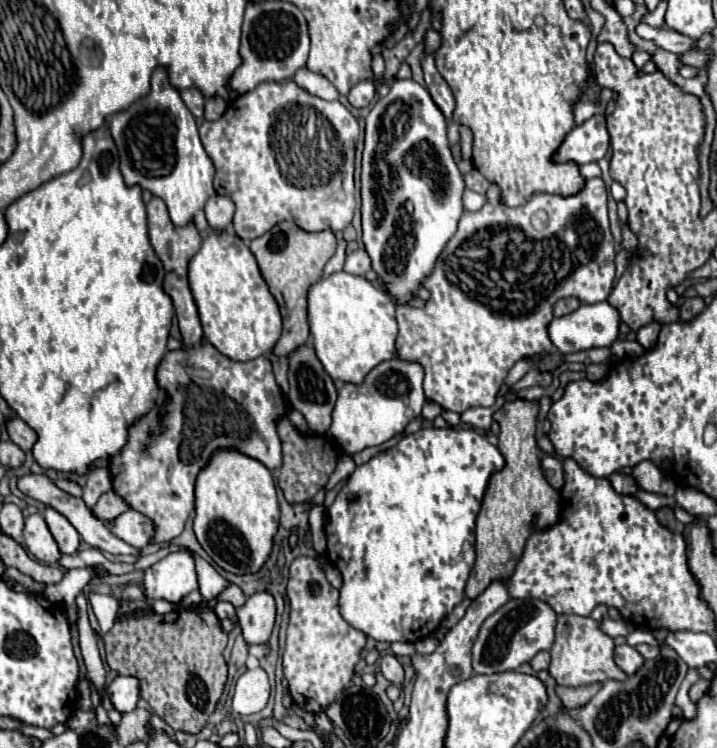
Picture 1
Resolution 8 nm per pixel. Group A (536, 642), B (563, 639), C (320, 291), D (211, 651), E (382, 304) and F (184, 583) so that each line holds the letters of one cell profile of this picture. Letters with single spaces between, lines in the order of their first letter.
A
B
C E
D
F

